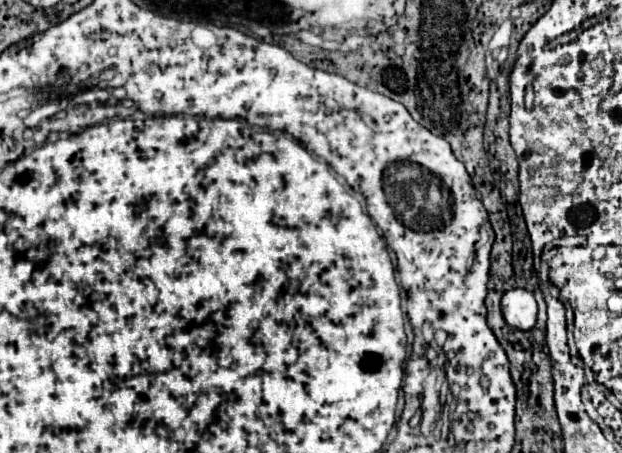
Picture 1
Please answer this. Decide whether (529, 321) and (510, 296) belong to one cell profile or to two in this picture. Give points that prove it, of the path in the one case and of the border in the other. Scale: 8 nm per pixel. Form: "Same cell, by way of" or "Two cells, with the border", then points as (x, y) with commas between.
Same cell, by way of (516, 309)

